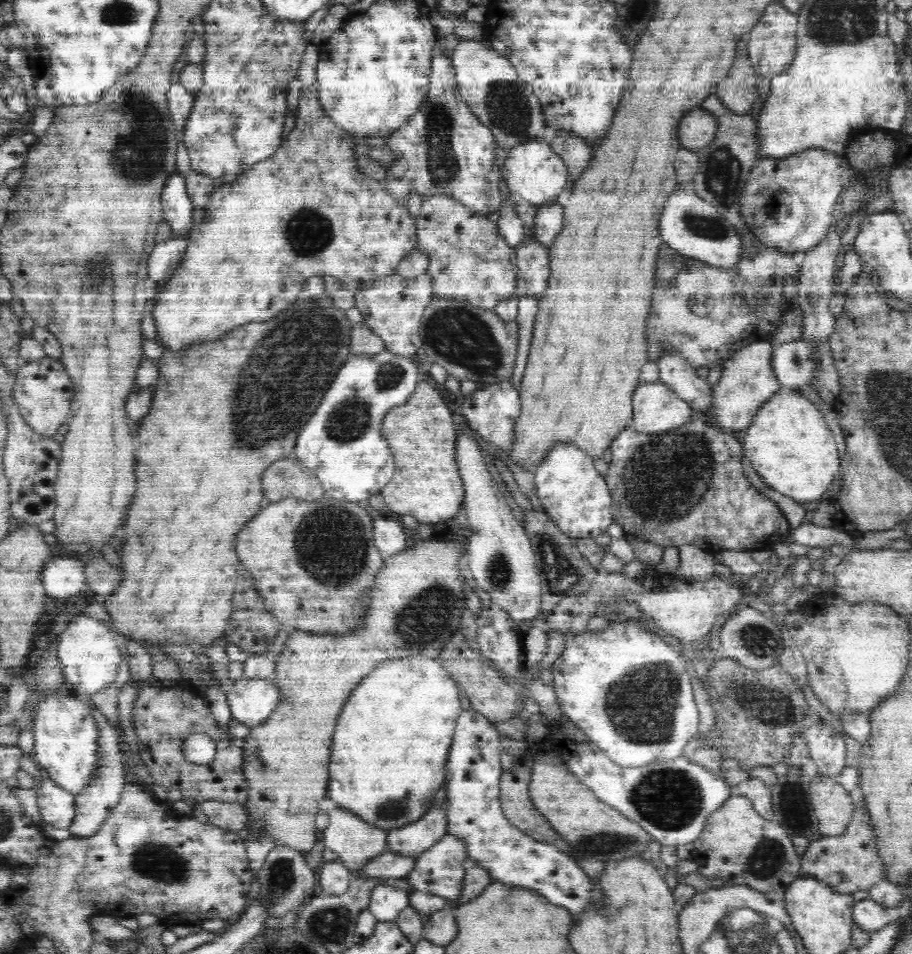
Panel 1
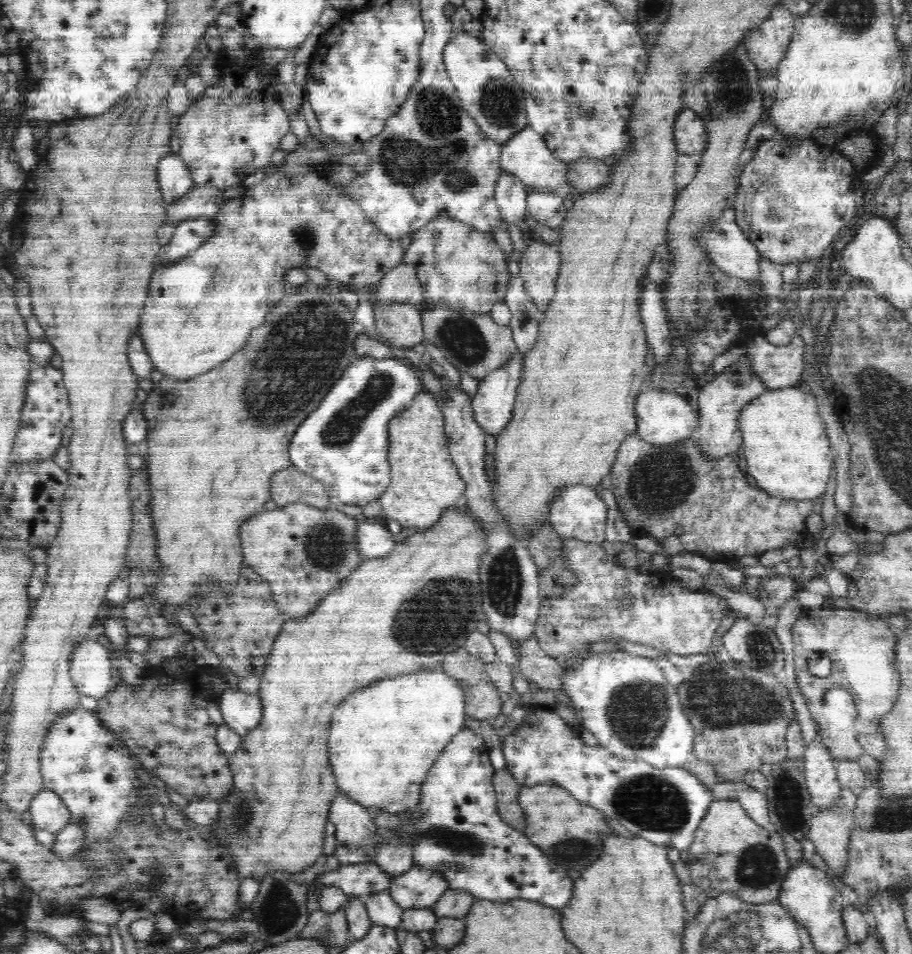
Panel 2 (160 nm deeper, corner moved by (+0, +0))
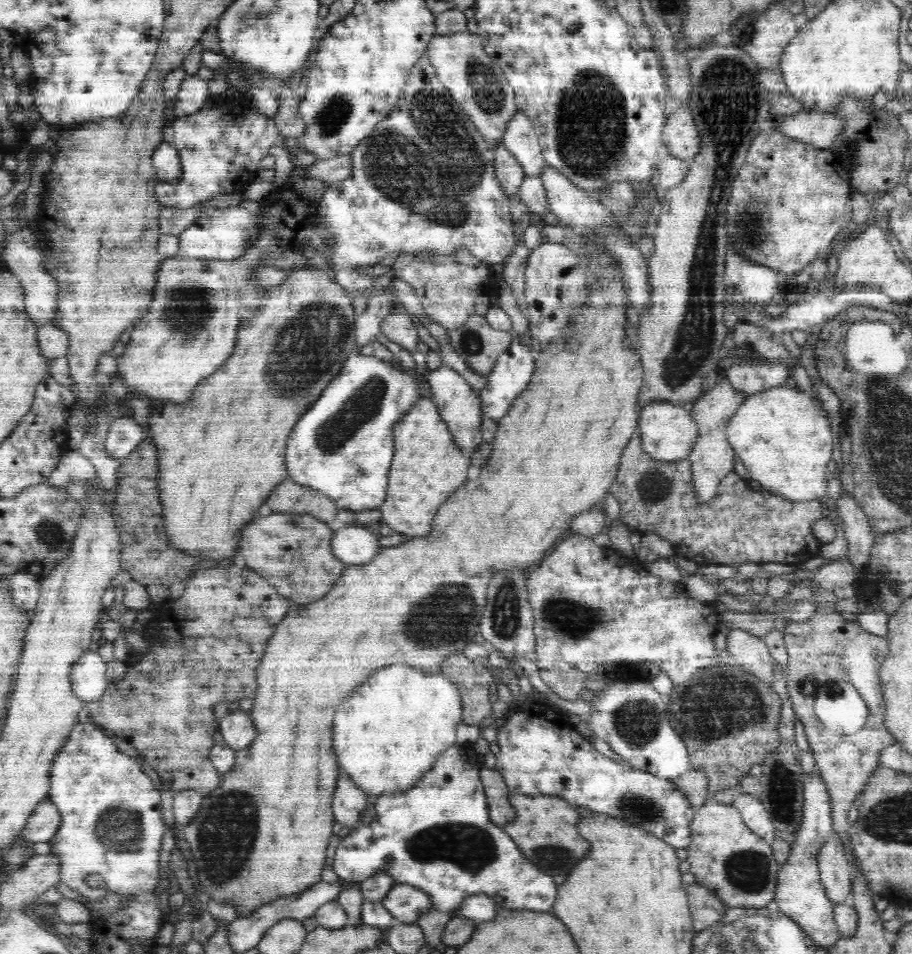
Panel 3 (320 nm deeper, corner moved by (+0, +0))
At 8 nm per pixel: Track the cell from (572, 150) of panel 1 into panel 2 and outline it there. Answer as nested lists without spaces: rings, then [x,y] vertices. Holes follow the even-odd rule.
[[[578,158],[576,162],[570,162],[567,165],[569,182],[576,193],[582,193],[582,190],[590,190],[590,186],[598,186],[598,182],[606,182],[606,174],[610,174],[610,168],[592,158]]]

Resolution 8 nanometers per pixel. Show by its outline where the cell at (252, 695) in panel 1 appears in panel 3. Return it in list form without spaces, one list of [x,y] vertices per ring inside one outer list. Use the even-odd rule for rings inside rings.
[[[232,707],[228,714],[221,718],[220,732],[225,745],[238,752],[250,746],[256,729],[250,712],[243,713],[240,709]]]

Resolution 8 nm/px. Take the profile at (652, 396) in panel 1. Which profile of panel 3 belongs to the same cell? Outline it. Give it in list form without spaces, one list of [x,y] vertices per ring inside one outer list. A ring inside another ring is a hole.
[[[666,400],[644,404],[639,410],[639,426],[646,454],[666,462],[688,458],[699,437],[697,422],[690,411],[684,410],[683,404],[670,403]]]

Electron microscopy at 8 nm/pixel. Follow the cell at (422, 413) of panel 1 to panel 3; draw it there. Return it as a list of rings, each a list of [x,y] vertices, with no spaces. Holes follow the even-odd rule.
[[[424,397],[394,425],[393,445],[387,496],[380,506],[381,522],[386,522],[392,530],[410,539],[426,536],[432,530],[438,508],[466,482],[471,462],[471,458],[466,456],[470,454],[465,454],[454,444],[448,425],[436,410],[436,404]]]

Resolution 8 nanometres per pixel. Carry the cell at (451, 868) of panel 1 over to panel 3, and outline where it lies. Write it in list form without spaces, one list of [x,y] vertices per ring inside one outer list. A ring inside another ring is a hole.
[[[406,883],[394,884],[381,903],[391,912],[396,925],[416,923],[433,906],[432,899],[426,891]]]

